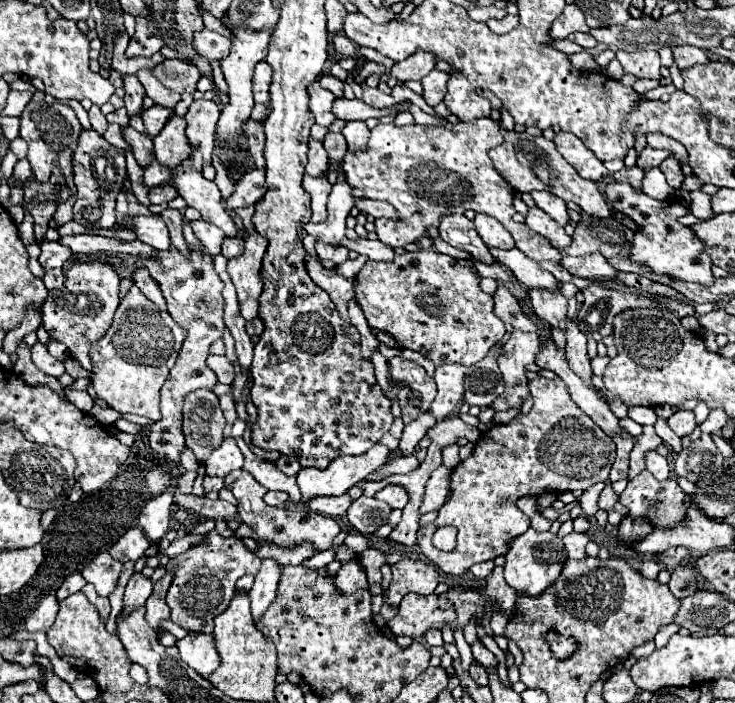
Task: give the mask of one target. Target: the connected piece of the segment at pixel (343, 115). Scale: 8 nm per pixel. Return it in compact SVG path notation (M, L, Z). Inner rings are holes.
M337 98L337 102L333 104L333 114L337 114L337 118L341 120L367 120L367 118L383 118L383 116L391 116L391 114L399 114L409 110L411 102L401 102L397 106L391 108L373 108L369 104L365 104L363 100L347 100L347 98Z

